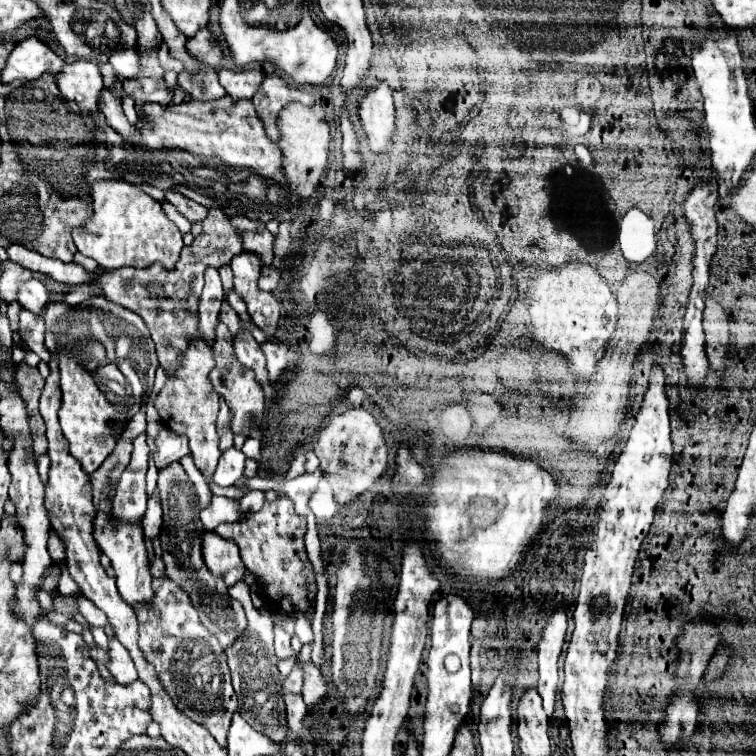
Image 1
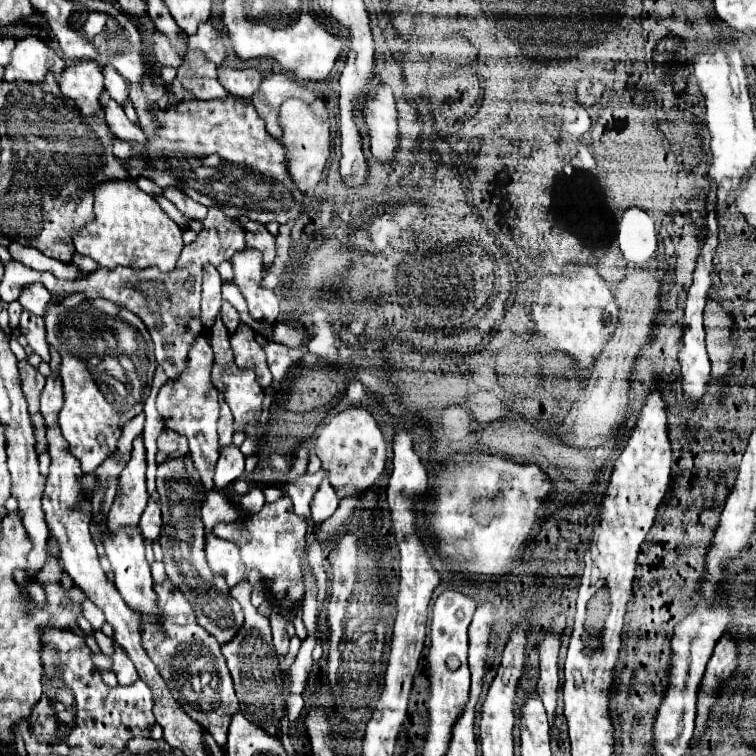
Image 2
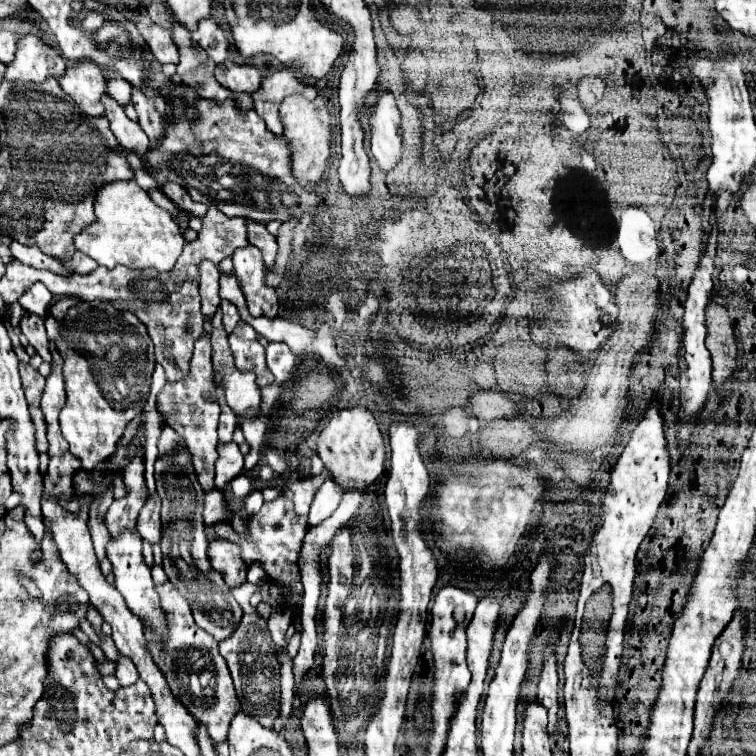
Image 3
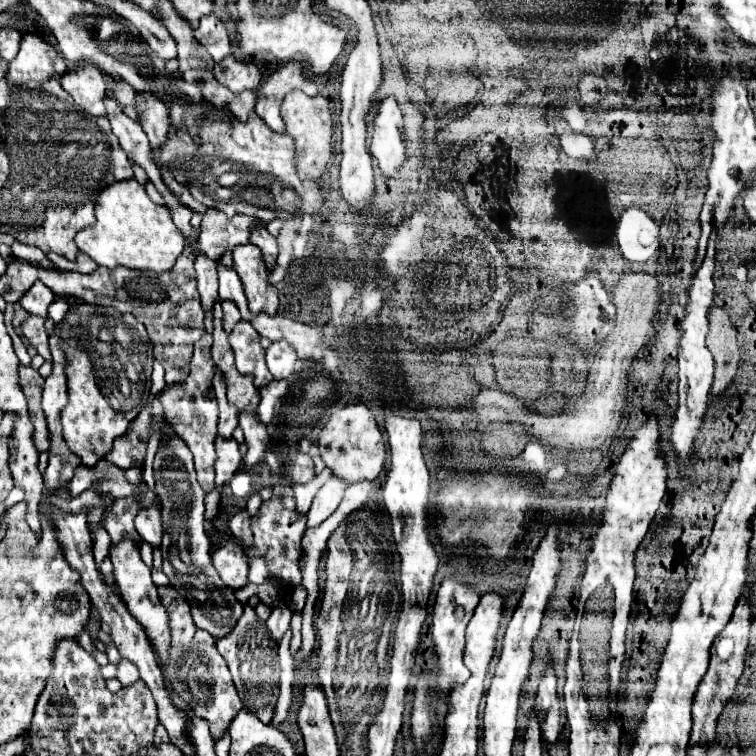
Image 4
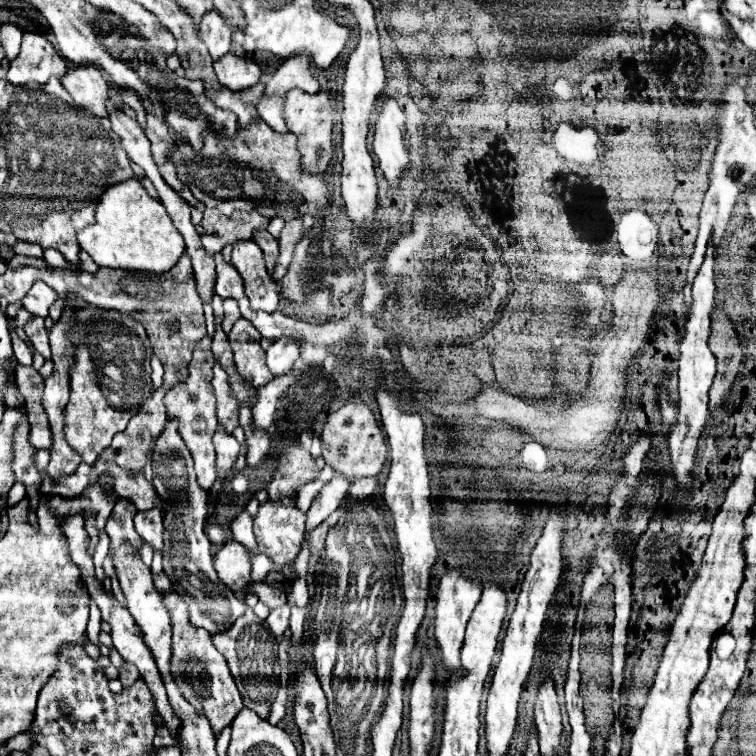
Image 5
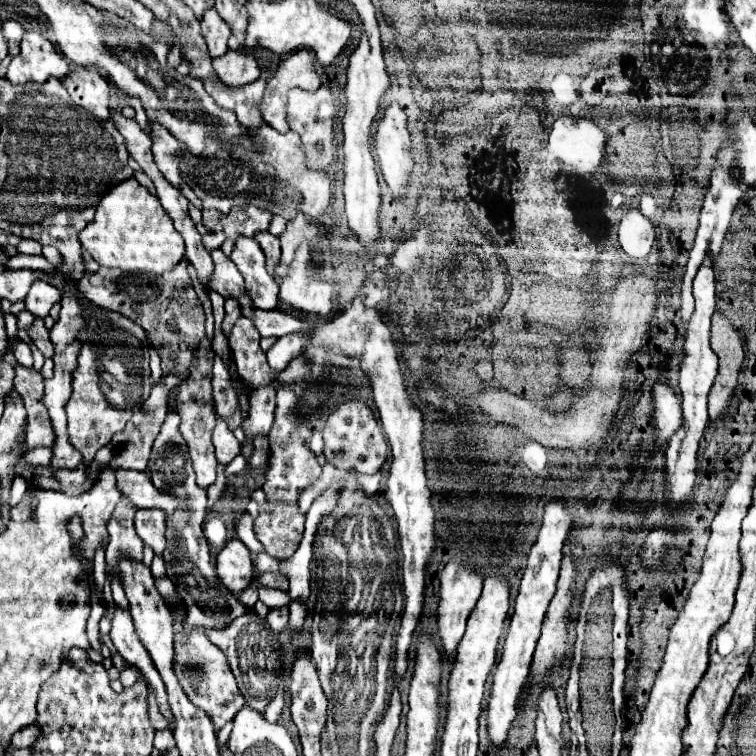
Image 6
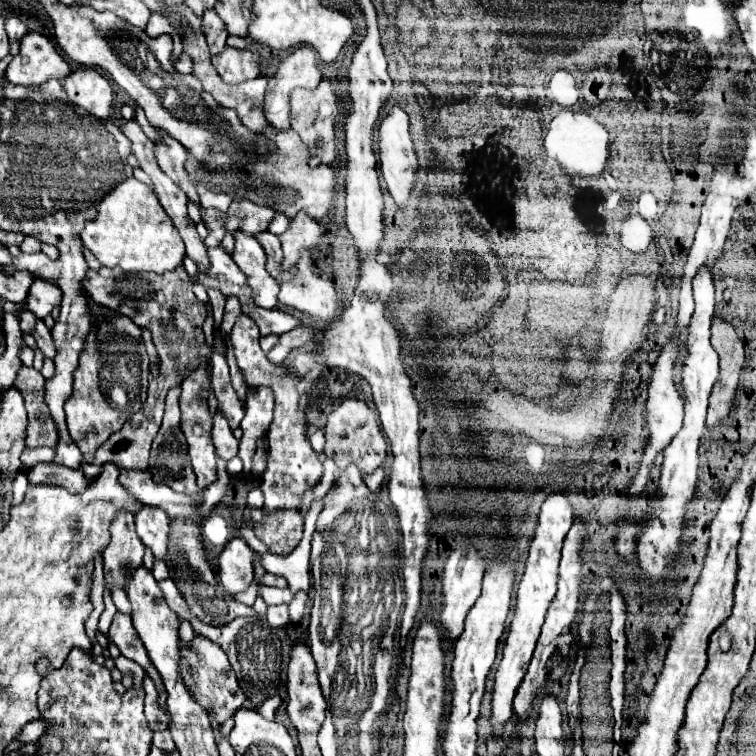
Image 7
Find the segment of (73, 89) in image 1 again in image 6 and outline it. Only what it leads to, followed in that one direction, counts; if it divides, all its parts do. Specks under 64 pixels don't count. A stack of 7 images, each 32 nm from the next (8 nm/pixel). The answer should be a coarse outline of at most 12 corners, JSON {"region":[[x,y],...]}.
{"region":[[90,68],[62,80],[74,104],[110,118],[110,82]]}

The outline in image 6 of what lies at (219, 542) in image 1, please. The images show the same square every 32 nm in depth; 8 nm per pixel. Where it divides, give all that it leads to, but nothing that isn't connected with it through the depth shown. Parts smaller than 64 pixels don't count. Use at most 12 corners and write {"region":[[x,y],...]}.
{"region":[[228,540],[216,556],[220,582],[240,594],[254,580],[252,554]]}

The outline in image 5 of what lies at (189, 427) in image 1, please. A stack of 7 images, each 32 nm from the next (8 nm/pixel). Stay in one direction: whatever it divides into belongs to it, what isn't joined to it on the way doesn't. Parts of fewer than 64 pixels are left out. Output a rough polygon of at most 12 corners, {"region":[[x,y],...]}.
{"region":[[212,338],[196,344],[190,376],[164,398],[180,420],[199,483],[216,480],[218,426]]}

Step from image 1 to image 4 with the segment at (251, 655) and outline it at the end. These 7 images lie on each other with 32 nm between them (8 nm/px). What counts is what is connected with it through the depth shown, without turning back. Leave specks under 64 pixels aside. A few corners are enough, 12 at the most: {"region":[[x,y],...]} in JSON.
{"region":[[252,610],[216,638],[244,708],[270,724],[278,644]]}

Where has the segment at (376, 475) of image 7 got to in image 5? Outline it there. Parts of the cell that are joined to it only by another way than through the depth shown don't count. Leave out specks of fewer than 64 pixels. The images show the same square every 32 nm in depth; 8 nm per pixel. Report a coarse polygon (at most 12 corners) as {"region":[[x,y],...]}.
{"region":[[378,476],[360,478],[348,488],[352,498],[370,498]]}

